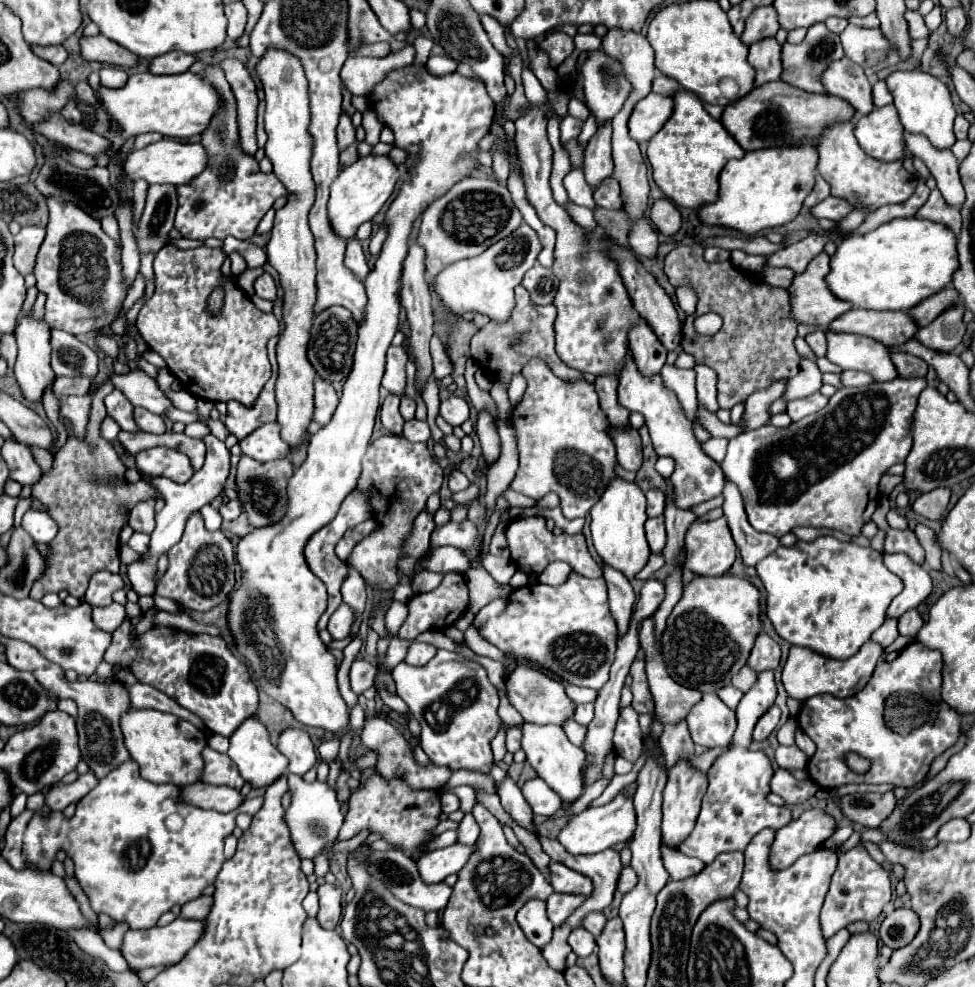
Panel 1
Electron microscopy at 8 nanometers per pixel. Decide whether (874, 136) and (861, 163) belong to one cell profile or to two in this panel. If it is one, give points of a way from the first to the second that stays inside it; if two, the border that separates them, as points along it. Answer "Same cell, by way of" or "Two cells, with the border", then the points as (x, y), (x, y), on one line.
Two cells, with the border (855, 120), (853, 134), (859, 146), (869, 156), (883, 162), (900, 160), (908, 172), (919, 177)

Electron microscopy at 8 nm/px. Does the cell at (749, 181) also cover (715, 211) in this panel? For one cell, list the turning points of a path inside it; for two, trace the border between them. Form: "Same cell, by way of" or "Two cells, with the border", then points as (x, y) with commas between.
Same cell, by way of (732, 195)

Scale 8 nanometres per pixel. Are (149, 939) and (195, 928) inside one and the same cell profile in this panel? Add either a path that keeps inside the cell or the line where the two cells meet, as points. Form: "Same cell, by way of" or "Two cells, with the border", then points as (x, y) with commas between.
Same cell, by way of (163, 939)

